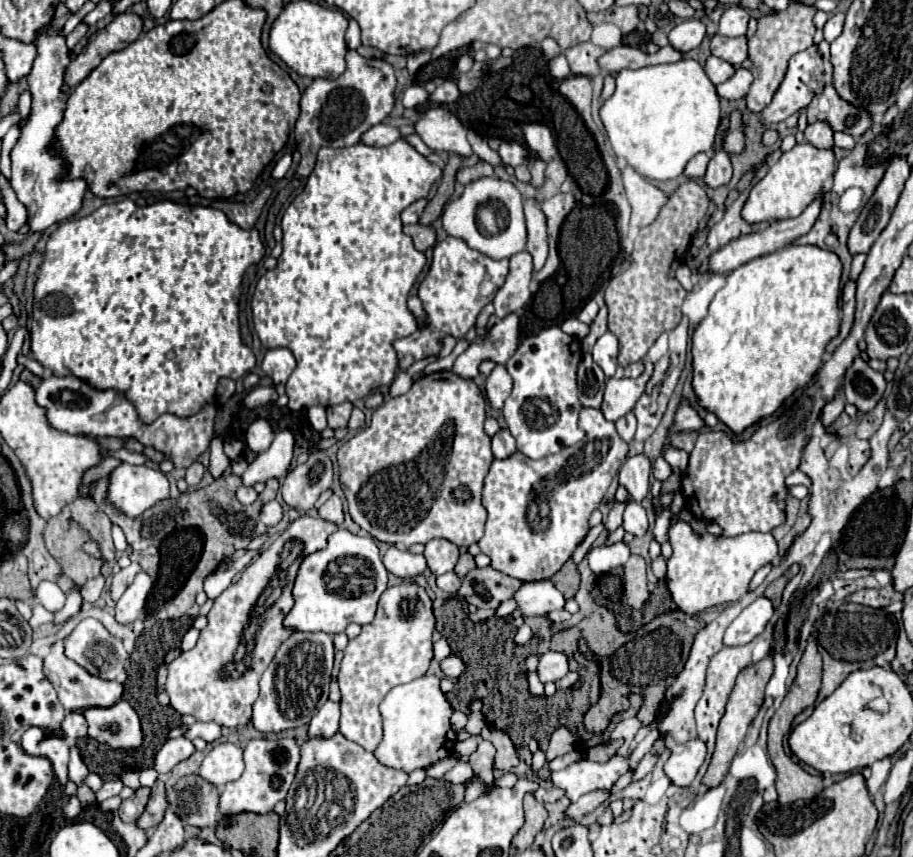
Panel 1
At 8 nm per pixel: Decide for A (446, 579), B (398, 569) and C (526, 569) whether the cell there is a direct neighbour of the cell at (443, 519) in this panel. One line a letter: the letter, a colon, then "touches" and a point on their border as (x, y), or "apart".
A: apart
B: touches (401, 546)
C: touches (482, 502)

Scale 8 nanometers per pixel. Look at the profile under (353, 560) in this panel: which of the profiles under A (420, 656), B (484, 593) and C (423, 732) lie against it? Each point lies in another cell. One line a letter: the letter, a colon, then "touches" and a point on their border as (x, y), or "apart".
A: touches (376, 607)
B: apart
C: apart

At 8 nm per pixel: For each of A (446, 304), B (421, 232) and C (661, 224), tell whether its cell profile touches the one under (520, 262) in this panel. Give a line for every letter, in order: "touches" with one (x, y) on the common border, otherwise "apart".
A: touches (504, 281)
B: apart
C: apart

